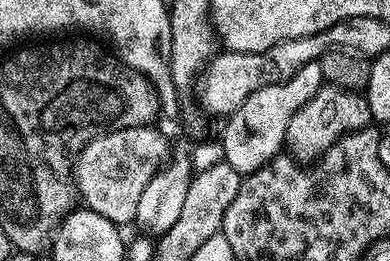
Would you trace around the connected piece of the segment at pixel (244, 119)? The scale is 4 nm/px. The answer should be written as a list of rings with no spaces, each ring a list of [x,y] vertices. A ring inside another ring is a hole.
[[[319,61],[306,63],[302,71],[298,71],[290,79],[282,83],[274,83],[270,87],[262,87],[262,91],[254,91],[238,111],[227,114],[224,125],[224,159],[241,175],[258,171],[268,161],[281,156],[285,148],[286,127],[290,127],[290,119],[298,107],[310,103],[314,95],[326,84]]]

